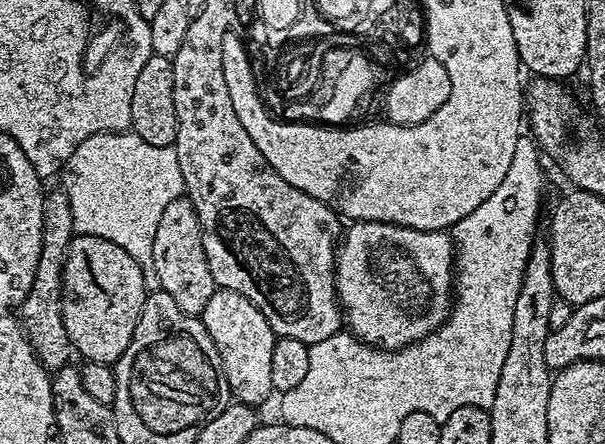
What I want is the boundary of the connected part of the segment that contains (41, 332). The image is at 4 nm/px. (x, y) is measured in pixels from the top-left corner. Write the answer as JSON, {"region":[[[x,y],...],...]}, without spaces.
{"region":[[[61,189],[51,190],[44,201],[42,248],[40,261],[36,261],[36,277],[32,281],[32,289],[28,289],[28,297],[24,297],[20,304],[20,326],[26,332],[26,339],[32,345],[36,357],[50,373],[59,371],[71,362],[72,348],[62,316],[62,274],[75,234],[72,205],[68,205],[66,192]]]}

